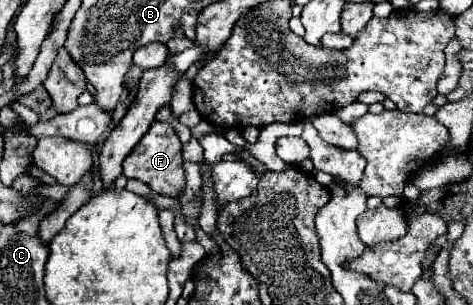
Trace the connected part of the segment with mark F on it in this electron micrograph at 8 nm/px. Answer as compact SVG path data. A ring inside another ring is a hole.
M154 121L149 131L143 135L143 139L137 143L137 147L131 151L131 155L123 163L123 175L141 179L155 191L157 195L175 197L179 195L181 187L185 185L185 175L181 167L181 141L175 133L175 129L169 123Z

